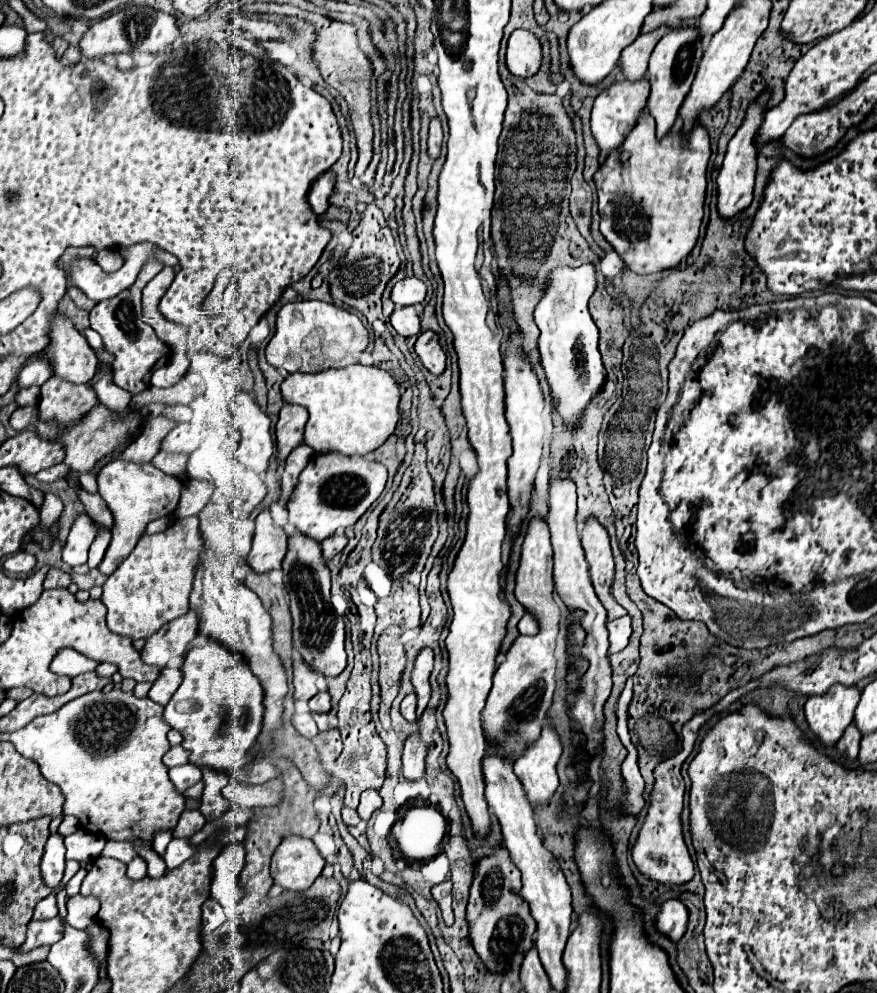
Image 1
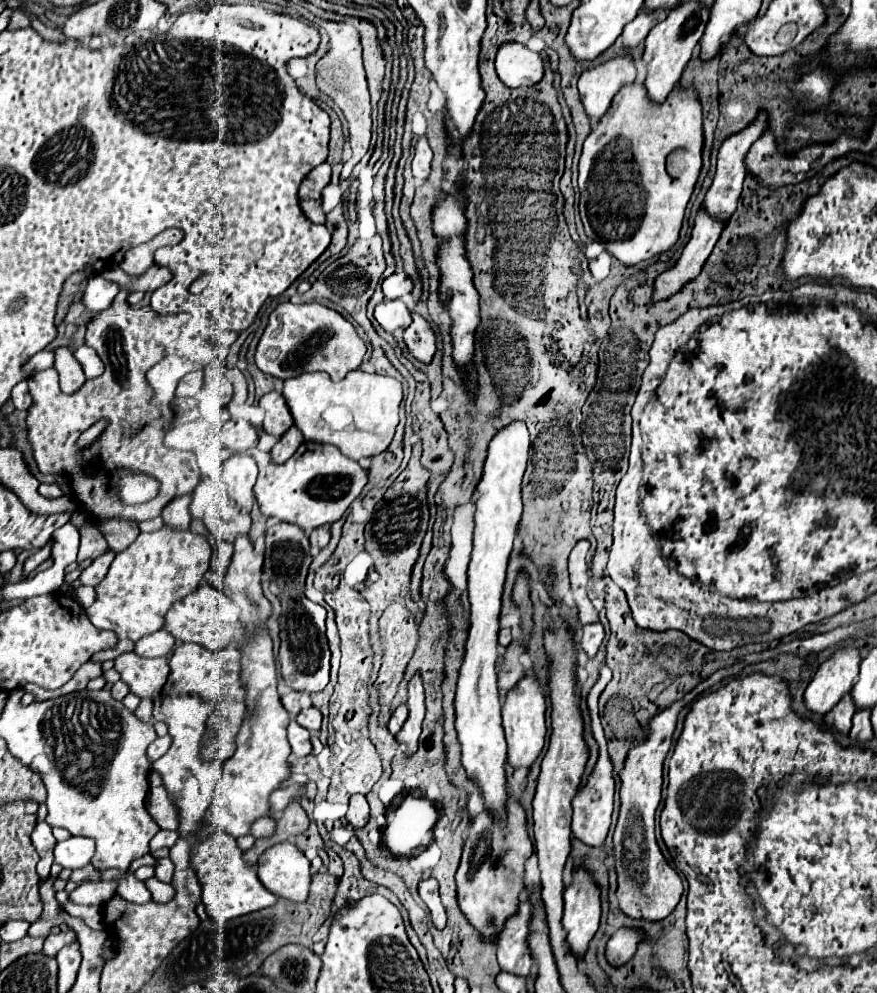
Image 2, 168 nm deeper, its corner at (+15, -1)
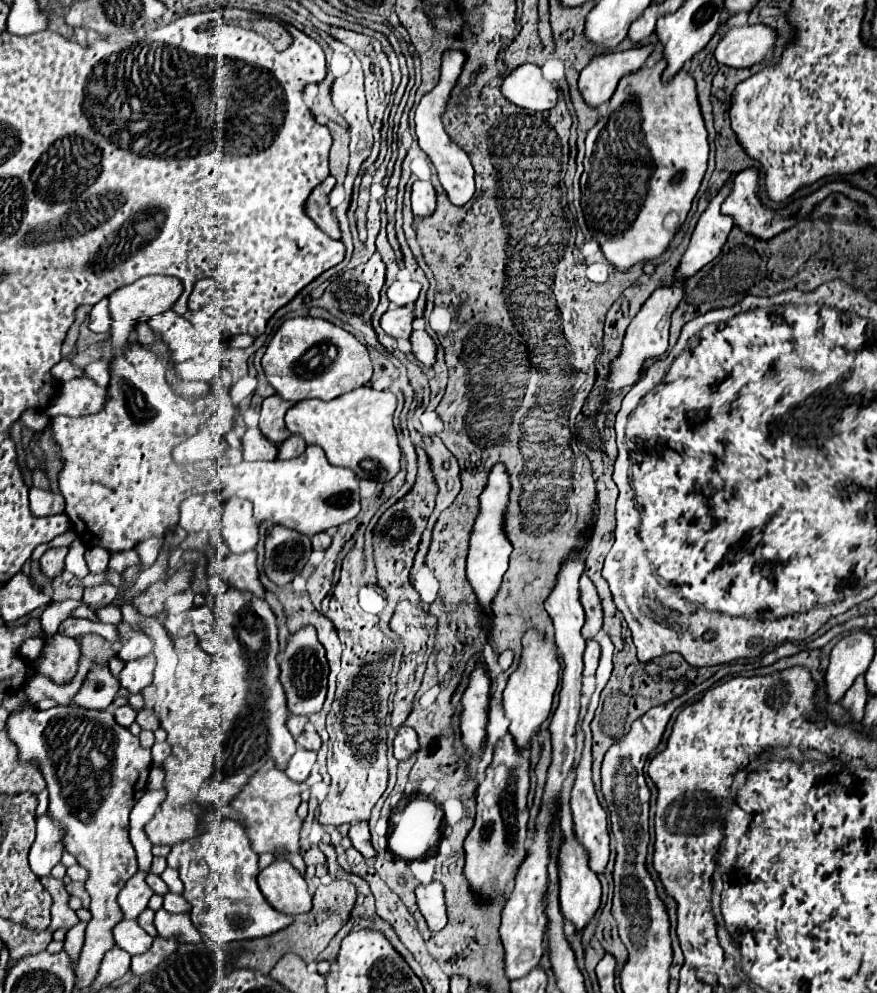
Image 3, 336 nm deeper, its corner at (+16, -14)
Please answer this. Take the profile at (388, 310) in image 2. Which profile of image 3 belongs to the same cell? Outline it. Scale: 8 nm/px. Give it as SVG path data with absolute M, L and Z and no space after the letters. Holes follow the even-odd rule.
M408 306L402 308L392 308L388 310L382 320L380 326L382 330L392 336L392 338L410 338L412 332L412 320L414 320L414 312Z

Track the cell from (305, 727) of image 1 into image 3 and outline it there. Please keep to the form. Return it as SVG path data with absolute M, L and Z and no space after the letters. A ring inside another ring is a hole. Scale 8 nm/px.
M298 750L292 756L292 760L290 760L288 768L286 768L286 776L290 780L294 780L294 782L304 782L310 776L310 772L312 772L314 762L316 762L316 752Z

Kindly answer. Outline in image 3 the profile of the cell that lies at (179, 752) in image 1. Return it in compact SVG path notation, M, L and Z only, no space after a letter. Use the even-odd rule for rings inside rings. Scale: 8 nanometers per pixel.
M156 742L152 746L152 758L154 758L156 764L162 764L168 758L168 754L170 754L170 744L168 742Z

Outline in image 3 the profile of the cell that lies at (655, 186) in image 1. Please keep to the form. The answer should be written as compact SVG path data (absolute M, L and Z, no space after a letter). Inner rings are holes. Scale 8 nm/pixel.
M666 60L652 68L640 68L618 82L608 108L600 114L598 122L586 136L586 158L582 186L582 208L586 224L598 238L604 256L620 270L628 270L638 262L660 256L672 242L676 230L686 220L700 182L706 172L708 160L708 134L696 98L696 82L682 68L670 82L662 80Z

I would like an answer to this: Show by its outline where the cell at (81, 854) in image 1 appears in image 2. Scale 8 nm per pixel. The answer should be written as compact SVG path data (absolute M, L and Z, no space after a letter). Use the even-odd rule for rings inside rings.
M69 837L55 845L53 861L65 869L85 867L95 853L95 841L89 837Z

